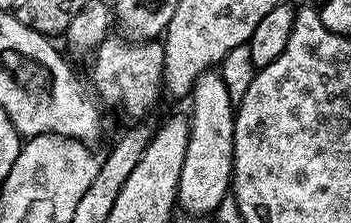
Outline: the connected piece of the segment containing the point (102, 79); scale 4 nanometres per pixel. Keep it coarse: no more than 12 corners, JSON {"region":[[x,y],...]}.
{"region":[[109,35],[95,96],[140,119],[162,97],[164,46]]}

